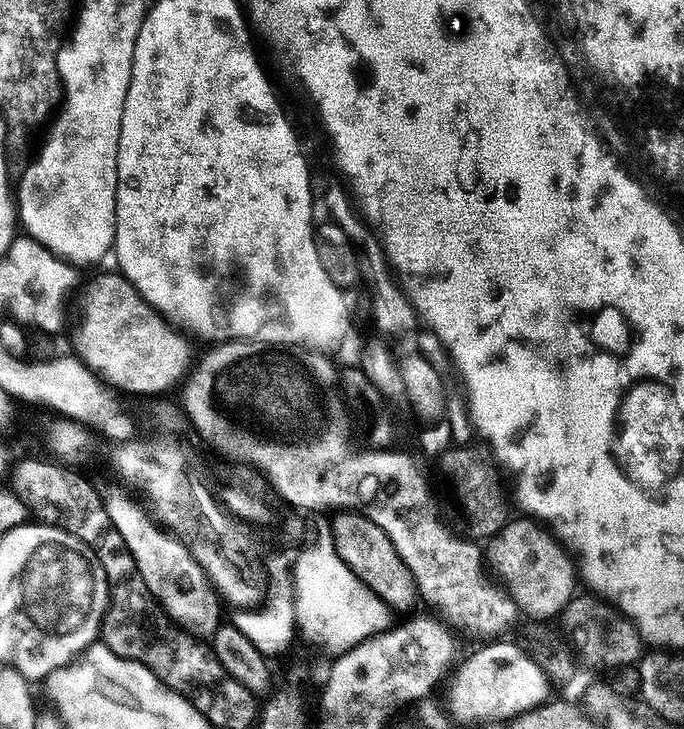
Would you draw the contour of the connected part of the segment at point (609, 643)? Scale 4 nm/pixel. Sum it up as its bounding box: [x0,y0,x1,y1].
[558,594,642,668]

